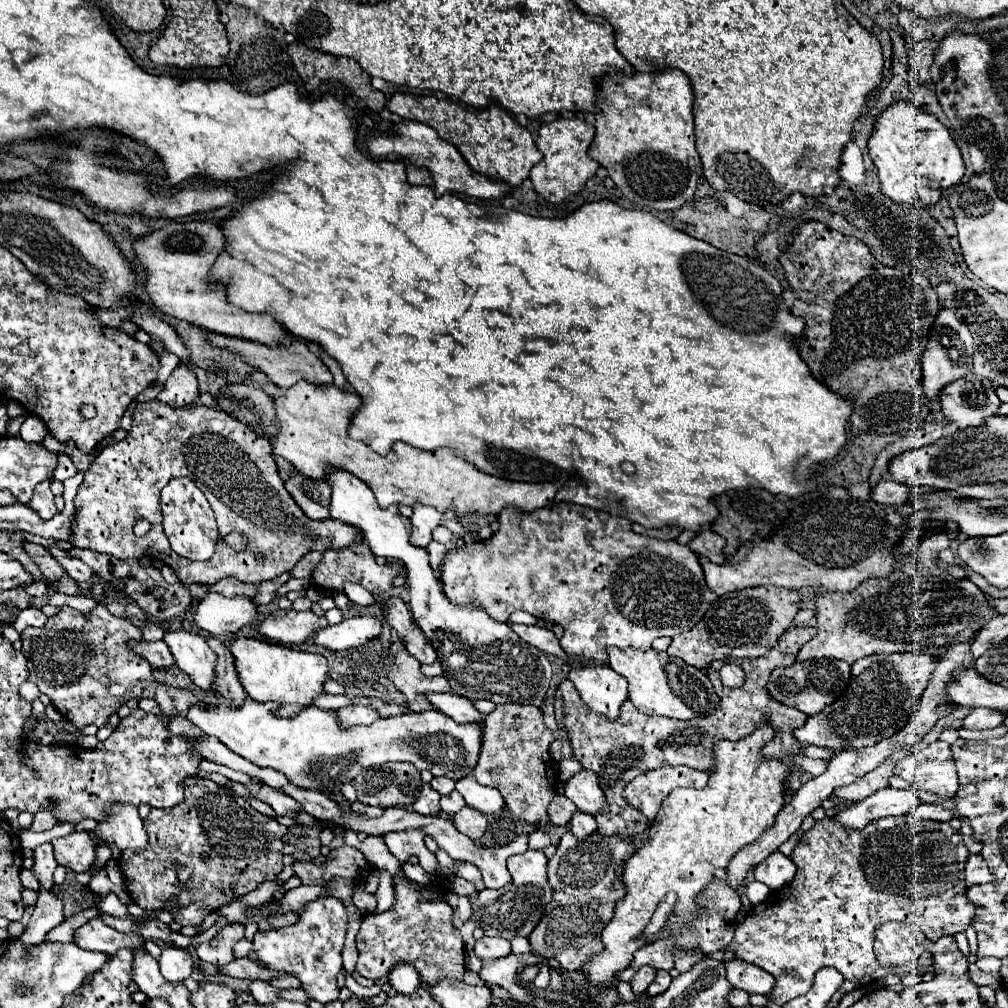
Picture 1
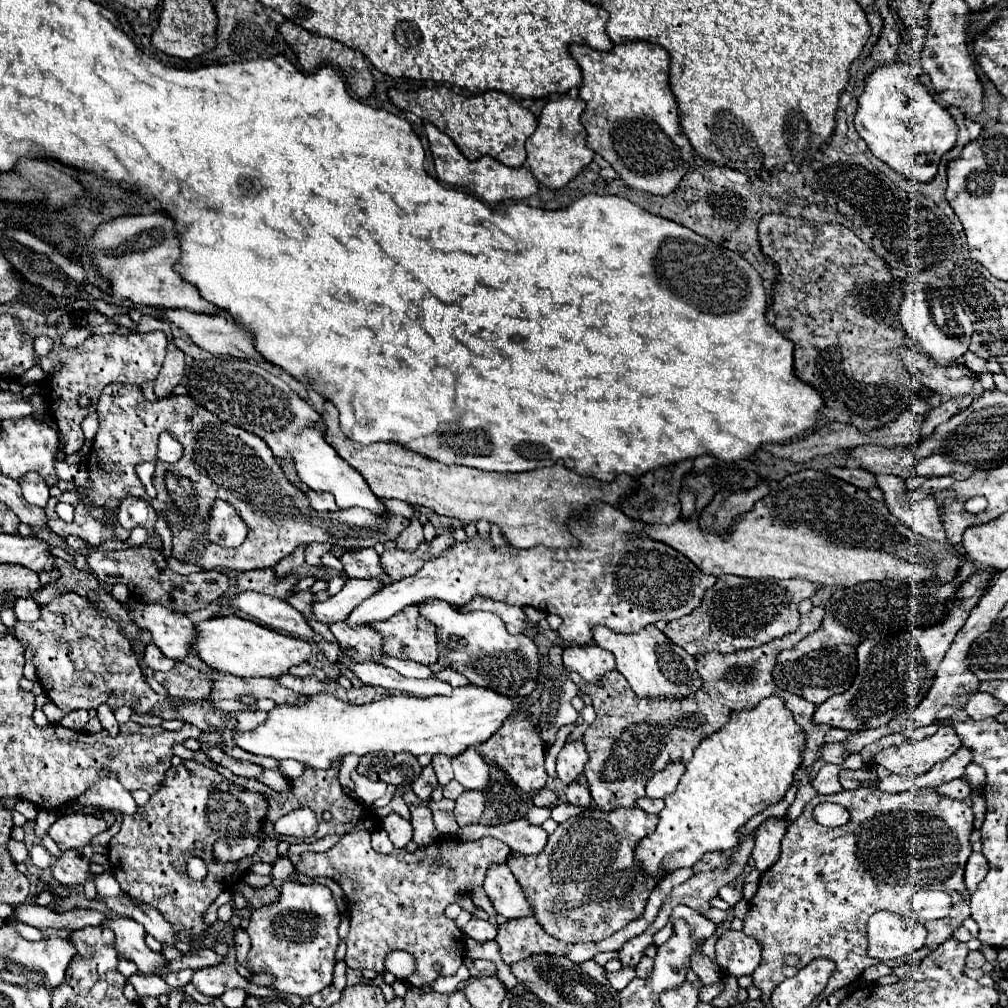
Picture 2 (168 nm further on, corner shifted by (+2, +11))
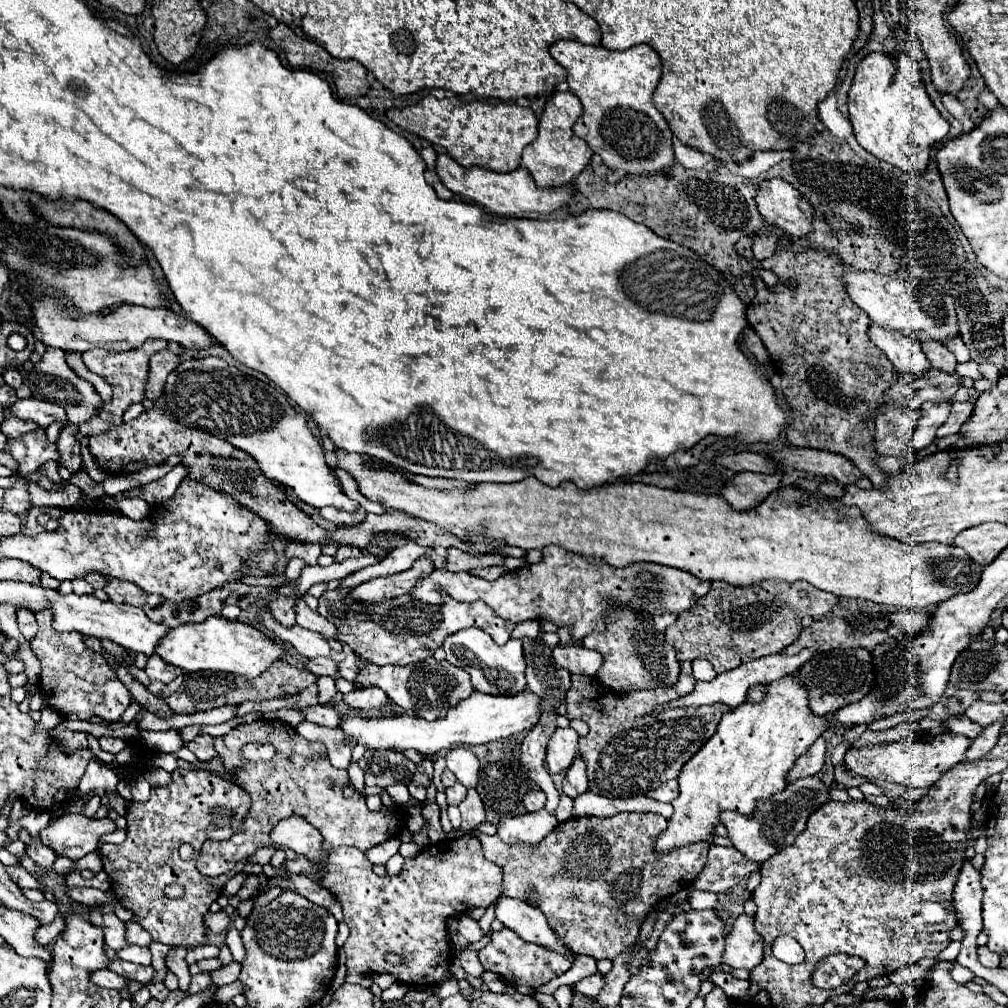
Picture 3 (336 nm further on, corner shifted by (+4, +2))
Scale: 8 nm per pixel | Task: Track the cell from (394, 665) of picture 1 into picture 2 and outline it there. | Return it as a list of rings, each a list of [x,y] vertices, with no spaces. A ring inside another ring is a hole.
[[[346,621],[330,623],[328,629],[340,641],[344,653],[352,657],[352,661],[378,661],[384,657],[382,653],[382,637],[372,627],[350,627]]]

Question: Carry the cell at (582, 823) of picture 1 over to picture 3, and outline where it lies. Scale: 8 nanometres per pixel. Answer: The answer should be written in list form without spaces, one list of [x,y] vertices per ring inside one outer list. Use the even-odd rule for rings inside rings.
[[[576,758],[576,762],[570,766],[570,770],[566,770],[566,776],[562,780],[564,786],[564,794],[570,796],[572,800],[576,800],[578,796],[582,796],[584,792],[588,792],[588,778],[586,778],[586,766],[582,758]]]

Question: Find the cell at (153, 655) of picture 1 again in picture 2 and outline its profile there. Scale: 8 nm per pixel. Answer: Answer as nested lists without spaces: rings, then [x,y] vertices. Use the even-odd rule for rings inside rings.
[[[152,643],[146,647],[144,661],[146,661],[146,665],[148,665],[150,669],[154,669],[154,671],[168,671],[168,669],[172,669],[172,667],[176,665],[176,661],[166,659],[166,657],[156,649],[156,645],[152,645]]]

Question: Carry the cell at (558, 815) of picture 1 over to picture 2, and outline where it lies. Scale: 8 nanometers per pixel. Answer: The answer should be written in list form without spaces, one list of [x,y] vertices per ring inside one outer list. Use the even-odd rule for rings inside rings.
[[[540,789],[532,797],[534,805],[538,805],[538,807],[554,807],[556,805],[556,799],[558,799],[558,795],[554,791],[550,791],[550,789]]]

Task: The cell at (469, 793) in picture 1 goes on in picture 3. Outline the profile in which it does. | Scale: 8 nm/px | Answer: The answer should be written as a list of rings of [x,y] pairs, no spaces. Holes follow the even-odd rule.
[[[470,748],[448,750],[446,752],[446,762],[448,762],[448,770],[454,772],[458,782],[462,782],[466,788],[474,788],[478,784],[480,762]]]

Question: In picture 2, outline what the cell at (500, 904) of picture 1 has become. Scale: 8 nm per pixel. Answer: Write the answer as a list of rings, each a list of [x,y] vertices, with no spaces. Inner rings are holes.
[[[524,817],[502,823],[502,825],[494,825],[494,827],[484,827],[476,823],[476,825],[458,829],[460,839],[476,839],[476,837],[486,837],[486,835],[492,835],[504,841],[512,851],[518,851],[524,855],[540,853],[548,839],[548,833],[540,825],[528,823]]]

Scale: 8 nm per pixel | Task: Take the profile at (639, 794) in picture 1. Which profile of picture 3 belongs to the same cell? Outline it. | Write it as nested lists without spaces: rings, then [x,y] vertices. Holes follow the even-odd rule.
[[[676,780],[664,782],[664,784],[658,786],[656,790],[650,790],[648,796],[654,798],[654,800],[660,800],[660,802],[672,802],[672,800],[678,796],[678,782],[676,782]]]

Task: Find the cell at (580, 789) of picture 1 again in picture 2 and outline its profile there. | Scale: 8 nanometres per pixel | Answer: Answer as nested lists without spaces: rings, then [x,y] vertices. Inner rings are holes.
[[[582,739],[566,741],[566,745],[560,749],[556,757],[556,775],[562,783],[572,783],[576,779],[582,779],[584,763],[588,761],[586,749]]]

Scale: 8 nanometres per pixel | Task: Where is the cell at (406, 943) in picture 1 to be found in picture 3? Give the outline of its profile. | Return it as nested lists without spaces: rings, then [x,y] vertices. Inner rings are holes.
[[[464,834],[456,840],[444,840],[440,844],[426,846],[418,856],[410,856],[404,860],[402,872],[390,876],[378,876],[374,874],[374,864],[368,860],[368,856],[354,848],[354,846],[340,846],[338,850],[332,850],[330,854],[320,854],[318,862],[326,866],[322,872],[322,878],[318,882],[328,888],[336,900],[342,904],[344,910],[344,922],[350,928],[350,936],[344,944],[346,950],[346,968],[352,974],[392,974],[404,984],[416,984],[410,988],[426,990],[432,988],[452,976],[452,946],[446,942],[446,920],[450,916],[460,916],[464,910],[468,912],[474,906],[488,908],[500,894],[502,894],[502,870],[498,864],[490,862],[482,854],[482,844],[476,836]],[[386,954],[398,954],[402,956],[402,964],[390,964],[386,962]]]

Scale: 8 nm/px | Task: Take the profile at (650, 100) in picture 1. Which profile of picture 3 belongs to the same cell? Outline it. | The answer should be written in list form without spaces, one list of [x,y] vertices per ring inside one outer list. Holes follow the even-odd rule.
[[[560,40],[550,46],[550,54],[566,68],[568,86],[584,106],[584,114],[574,124],[574,134],[586,140],[610,170],[624,170],[628,176],[648,178],[662,174],[662,170],[668,170],[674,164],[672,130],[652,100],[652,94],[662,78],[662,60],[648,44],[638,44],[628,50],[614,52],[604,46],[586,46],[576,40]]]

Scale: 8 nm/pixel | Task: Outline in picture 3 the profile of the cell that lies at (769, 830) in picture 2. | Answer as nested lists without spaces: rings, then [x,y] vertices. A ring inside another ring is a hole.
[[[800,778],[800,782],[792,782],[788,784],[780,794],[776,794],[774,798],[770,798],[768,802],[762,804],[762,808],[756,810],[756,814],[750,816],[742,816],[738,812],[724,812],[722,814],[722,824],[726,826],[730,840],[734,842],[734,848],[740,850],[746,858],[750,858],[752,862],[766,862],[770,856],[774,856],[776,852],[780,852],[784,846],[788,846],[788,836],[798,836],[806,830],[806,820],[808,816],[822,806],[824,802],[828,802],[828,788],[820,778]]]

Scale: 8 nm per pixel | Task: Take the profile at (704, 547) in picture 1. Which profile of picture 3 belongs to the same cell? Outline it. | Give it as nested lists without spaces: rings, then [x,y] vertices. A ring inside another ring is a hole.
[[[742,472],[736,474],[734,482],[728,484],[720,496],[734,508],[734,510],[754,510],[762,504],[762,500],[778,488],[782,472],[776,472],[772,476],[754,474],[754,472]]]

